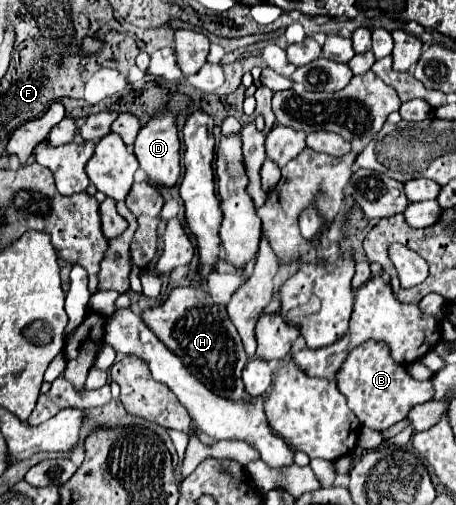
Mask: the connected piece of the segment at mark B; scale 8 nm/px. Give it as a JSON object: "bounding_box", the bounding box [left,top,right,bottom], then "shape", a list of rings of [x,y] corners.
{"bounding_box":[335,341,433,431],"shape":[[[365,341],[365,345],[349,351],[341,369],[337,371],[335,381],[337,389],[347,397],[347,405],[357,415],[361,425],[379,431],[403,421],[411,407],[433,399],[431,379],[413,379],[403,365],[397,365],[393,357],[389,357],[389,347],[381,341]]]}

